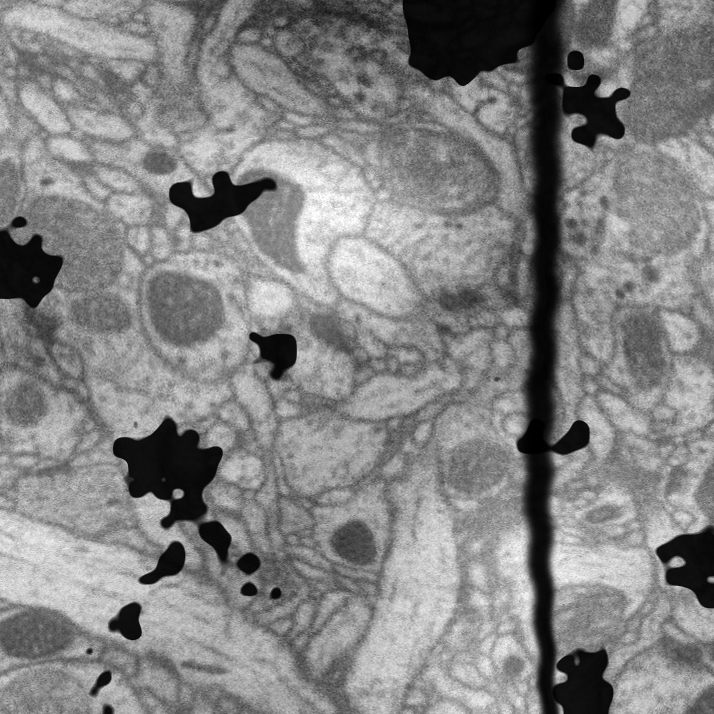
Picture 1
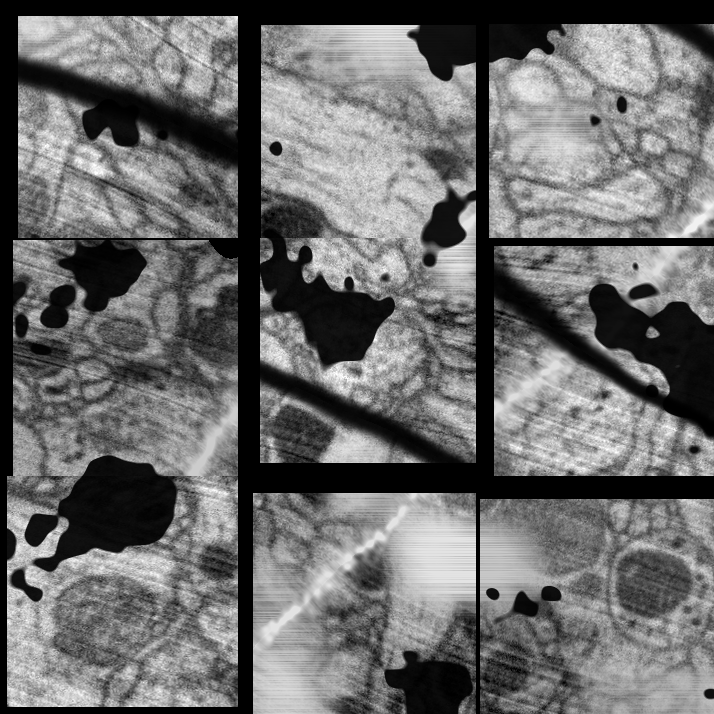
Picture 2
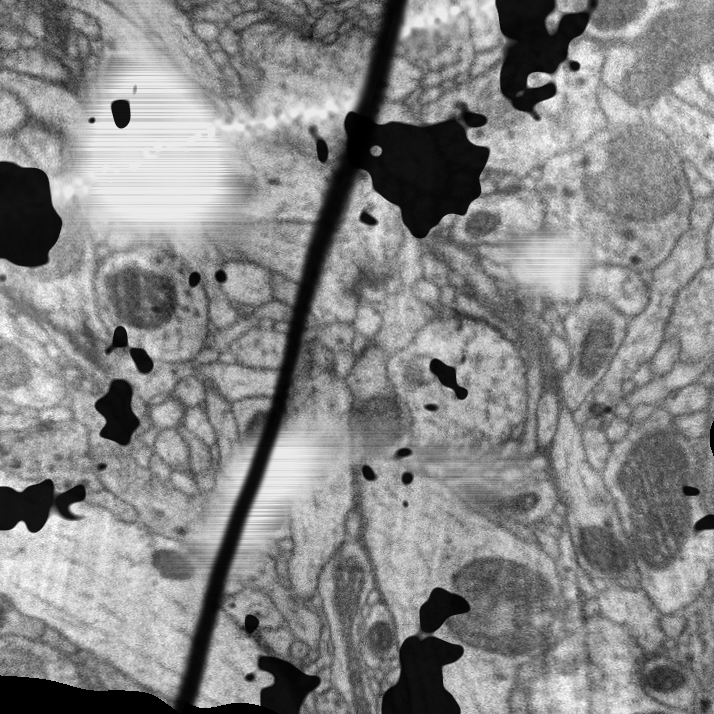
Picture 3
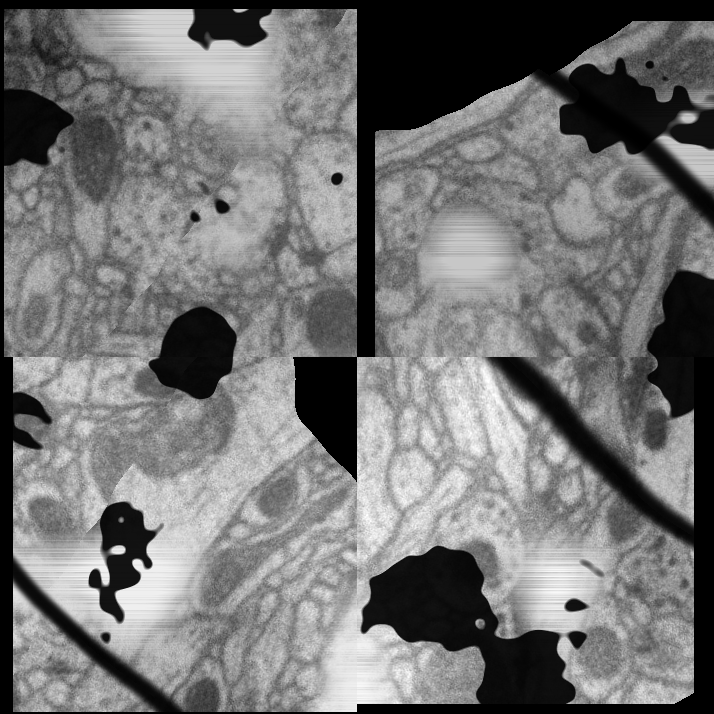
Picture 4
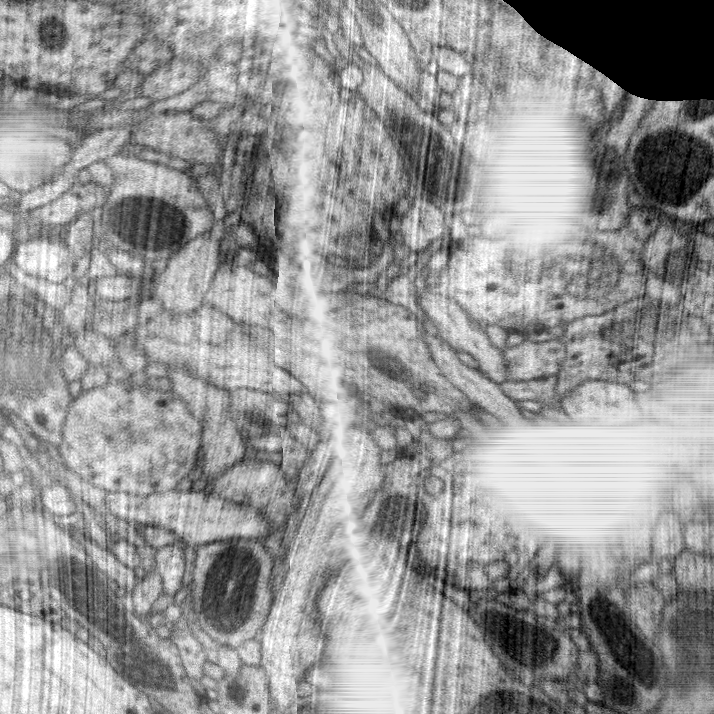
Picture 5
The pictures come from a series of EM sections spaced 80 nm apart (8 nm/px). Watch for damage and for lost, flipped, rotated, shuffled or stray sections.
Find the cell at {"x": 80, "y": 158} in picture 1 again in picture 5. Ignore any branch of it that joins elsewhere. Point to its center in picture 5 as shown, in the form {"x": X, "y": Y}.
{"x": 0, "y": 244}

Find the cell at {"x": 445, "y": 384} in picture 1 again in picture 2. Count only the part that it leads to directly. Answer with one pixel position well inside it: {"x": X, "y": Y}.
{"x": 640, "y": 194}

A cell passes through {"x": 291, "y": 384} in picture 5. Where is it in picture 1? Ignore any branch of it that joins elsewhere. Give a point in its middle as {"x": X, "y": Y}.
{"x": 266, "y": 296}

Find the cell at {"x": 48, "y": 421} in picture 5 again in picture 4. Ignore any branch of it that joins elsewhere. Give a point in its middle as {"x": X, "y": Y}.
{"x": 471, "y": 674}

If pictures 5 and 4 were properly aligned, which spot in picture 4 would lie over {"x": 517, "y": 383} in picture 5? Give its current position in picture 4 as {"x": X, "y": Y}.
{"x": 604, "y": 316}

